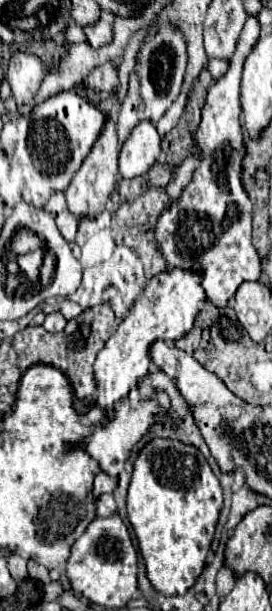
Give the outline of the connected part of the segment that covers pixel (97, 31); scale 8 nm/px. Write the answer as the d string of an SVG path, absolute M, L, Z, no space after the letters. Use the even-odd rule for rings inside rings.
M98 21L96 25L84 29L84 33L88 35L88 43L96 49L96 47L104 47L112 41L112 25L106 21Z

